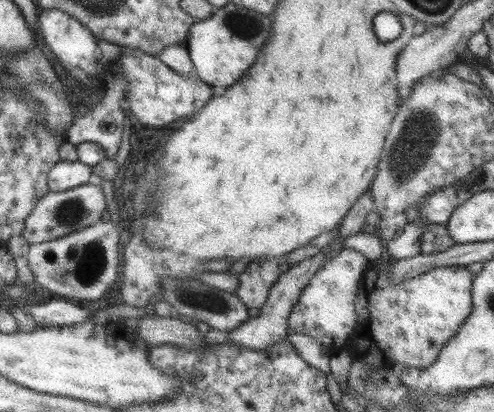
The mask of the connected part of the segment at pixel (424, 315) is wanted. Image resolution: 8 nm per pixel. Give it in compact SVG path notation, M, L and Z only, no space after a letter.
M380 257L370 261L364 270L355 304L358 313L357 325L344 346L349 349L351 356L356 361L362 361L365 364L365 370L369 374L373 374L378 369L390 369L394 363L402 363L416 368L430 366L437 360L444 344L460 330L467 316L470 316L473 311L472 286L474 277L468 268L459 265L444 266L434 268L400 283L392 283L385 281L387 265L389 265L387 257Z

